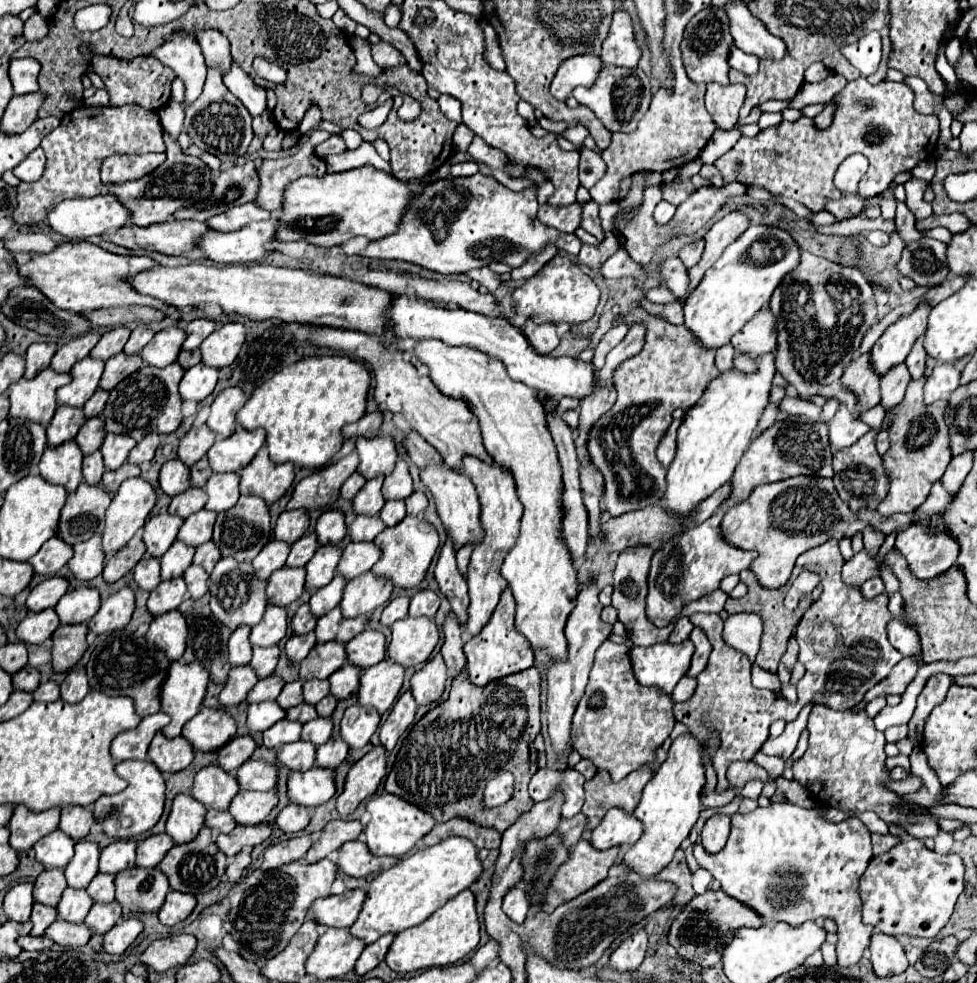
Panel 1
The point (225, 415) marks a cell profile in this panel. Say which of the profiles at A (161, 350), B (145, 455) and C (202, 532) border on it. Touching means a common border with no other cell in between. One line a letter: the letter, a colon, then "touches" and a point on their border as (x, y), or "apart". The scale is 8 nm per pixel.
A: apart
B: apart
C: apart

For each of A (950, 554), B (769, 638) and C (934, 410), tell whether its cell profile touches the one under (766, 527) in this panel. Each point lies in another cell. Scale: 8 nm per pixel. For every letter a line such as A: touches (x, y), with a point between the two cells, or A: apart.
A: touches (907, 528)
B: touches (761, 585)
C: touches (892, 513)

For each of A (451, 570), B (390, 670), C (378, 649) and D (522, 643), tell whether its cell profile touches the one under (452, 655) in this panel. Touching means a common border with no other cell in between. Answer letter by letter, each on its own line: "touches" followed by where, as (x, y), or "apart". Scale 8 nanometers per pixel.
A: touches (457, 619)
B: apart
C: apart
D: touches (464, 653)

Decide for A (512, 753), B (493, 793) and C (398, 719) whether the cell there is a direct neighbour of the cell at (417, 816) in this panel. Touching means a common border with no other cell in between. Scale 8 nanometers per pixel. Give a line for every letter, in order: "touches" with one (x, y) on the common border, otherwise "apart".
A: touches (412, 804)
B: apart
C: apart

